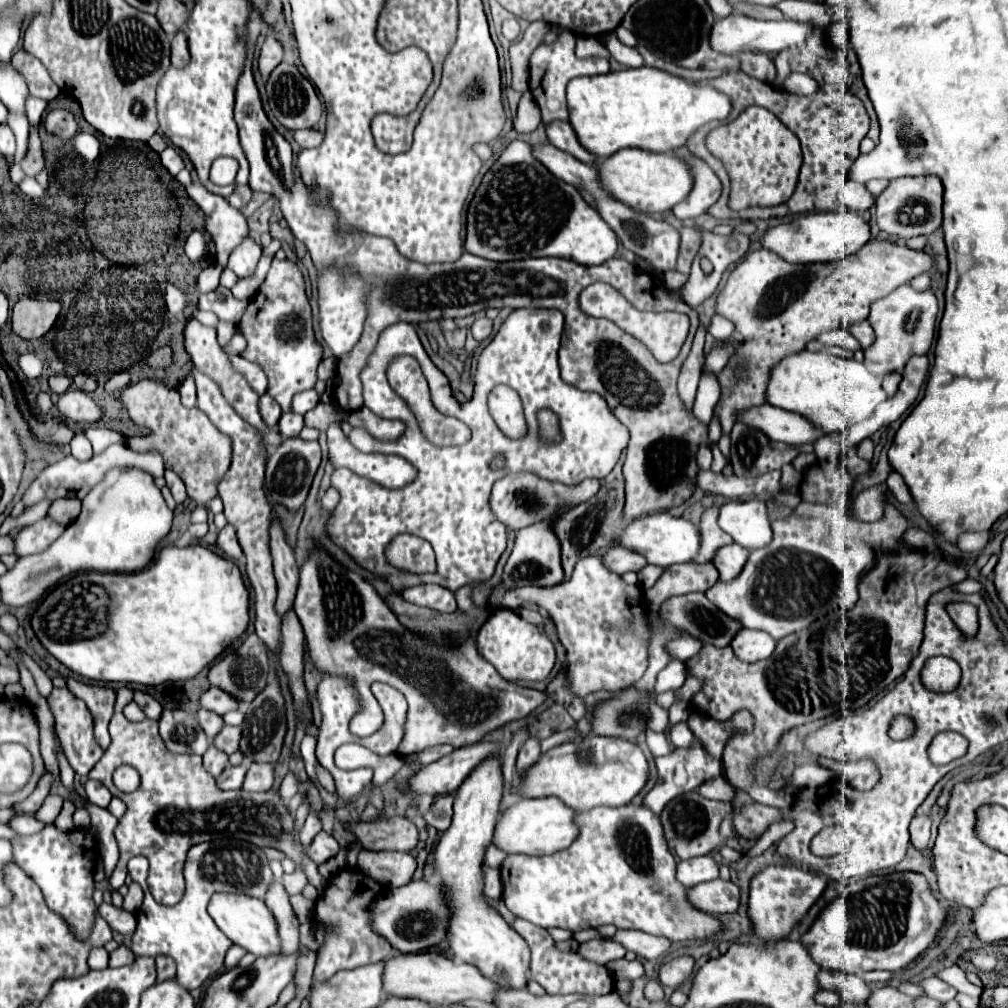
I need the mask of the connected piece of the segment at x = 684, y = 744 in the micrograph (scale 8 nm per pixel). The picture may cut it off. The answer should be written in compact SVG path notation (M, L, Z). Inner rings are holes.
M678 723L670 729L670 741L674 747L692 749L696 743L696 737L694 737L694 733L690 733L690 727L686 723Z

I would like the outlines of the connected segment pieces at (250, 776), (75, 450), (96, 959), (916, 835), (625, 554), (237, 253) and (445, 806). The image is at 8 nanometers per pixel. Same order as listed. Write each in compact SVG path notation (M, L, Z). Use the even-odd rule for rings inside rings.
M250 765L246 779L244 779L244 791L270 791L274 783L274 769L272 765Z
M78 431L78 433L72 437L72 441L70 441L70 451L72 451L72 455L74 455L76 459L80 459L80 461L86 461L86 459L92 457L92 445L90 445L90 441L86 439L86 435L84 435L82 431Z
M102 947L92 949L92 953L88 957L88 965L90 965L90 969L106 969L108 967L108 953Z
M916 815L910 823L910 841L916 849L924 851L928 847L930 841L930 827L932 827L932 819L930 815Z
M620 545L612 547L604 555L604 563L618 575L624 575L626 571L640 571L644 565L648 565L648 561L640 553L634 553L632 549L626 549Z
M248 237L248 241L244 241L244 245L238 245L232 251L232 257L228 259L228 269L232 269L240 279L252 277L260 255L262 255L262 247L252 237Z
M456 793L439 796L438 799L430 805L430 809L428 809L426 813L422 813L426 825L438 829L438 832L440 831L441 833L450 827L453 815L454 795L456 795Z

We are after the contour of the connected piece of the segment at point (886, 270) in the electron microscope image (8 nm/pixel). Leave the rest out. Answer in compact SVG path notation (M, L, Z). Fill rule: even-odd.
M872 239L858 253L826 265L794 265L776 257L776 253L768 249L750 251L732 271L716 303L716 313L728 317L736 325L736 337L730 341L734 357L718 373L722 397L714 411L720 417L722 431L730 433L742 411L766 405L766 387L772 369L784 357L804 351L806 343L824 331L842 329L868 319L868 311L874 301L892 293L892 289L910 283L920 273L928 273L934 263L934 257L926 251L916 251L882 239ZM736 359L748 361L748 379L744 383L732 381L732 365Z

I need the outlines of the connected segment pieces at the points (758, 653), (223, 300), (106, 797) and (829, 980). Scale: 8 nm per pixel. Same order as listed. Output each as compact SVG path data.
M742 629L740 635L734 637L734 641L730 645L742 661L754 663L754 661L762 661L774 653L776 639L770 637L766 631Z
M220 285L212 293L200 295L198 307L204 309L204 311L212 311L220 321L230 321L230 323L236 325L236 323L240 323L244 311L248 307L248 301L234 299L234 295L230 293L230 289L226 289L226 287Z
M88 779L88 783L86 783L86 795L88 795L88 801L98 805L98 807L108 807L108 803L112 799L110 791L104 785L100 785L98 781L92 781L92 779Z
M822 969L818 981L820 981L820 987L822 989L838 993L844 1003L866 1005L868 999L872 997L872 989L858 975L848 975L848 973L842 973L842 971Z

